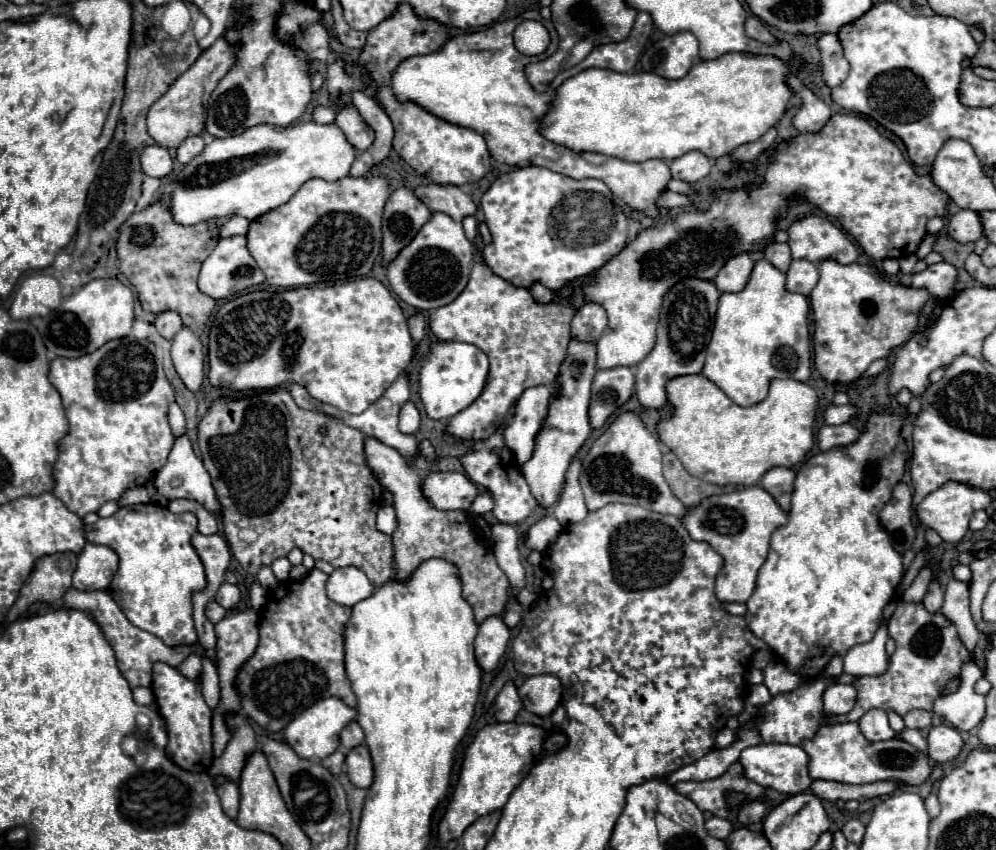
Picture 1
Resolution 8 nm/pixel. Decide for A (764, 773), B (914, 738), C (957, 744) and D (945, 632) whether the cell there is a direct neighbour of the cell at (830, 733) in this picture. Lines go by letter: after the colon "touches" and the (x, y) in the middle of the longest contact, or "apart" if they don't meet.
A: touches (808, 761)
B: touches (911, 744)
C: touches (930, 758)
D: touches (839, 723)

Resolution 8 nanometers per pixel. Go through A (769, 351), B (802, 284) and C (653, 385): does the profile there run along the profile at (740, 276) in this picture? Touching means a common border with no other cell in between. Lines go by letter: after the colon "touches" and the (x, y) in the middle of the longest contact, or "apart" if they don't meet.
A: touches (744, 285)
B: apart
C: touches (717, 286)

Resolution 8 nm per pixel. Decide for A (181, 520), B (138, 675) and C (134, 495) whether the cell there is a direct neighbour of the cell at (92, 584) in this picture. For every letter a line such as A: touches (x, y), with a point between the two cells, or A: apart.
A: touches (113, 551)
B: touches (88, 591)
C: apart

